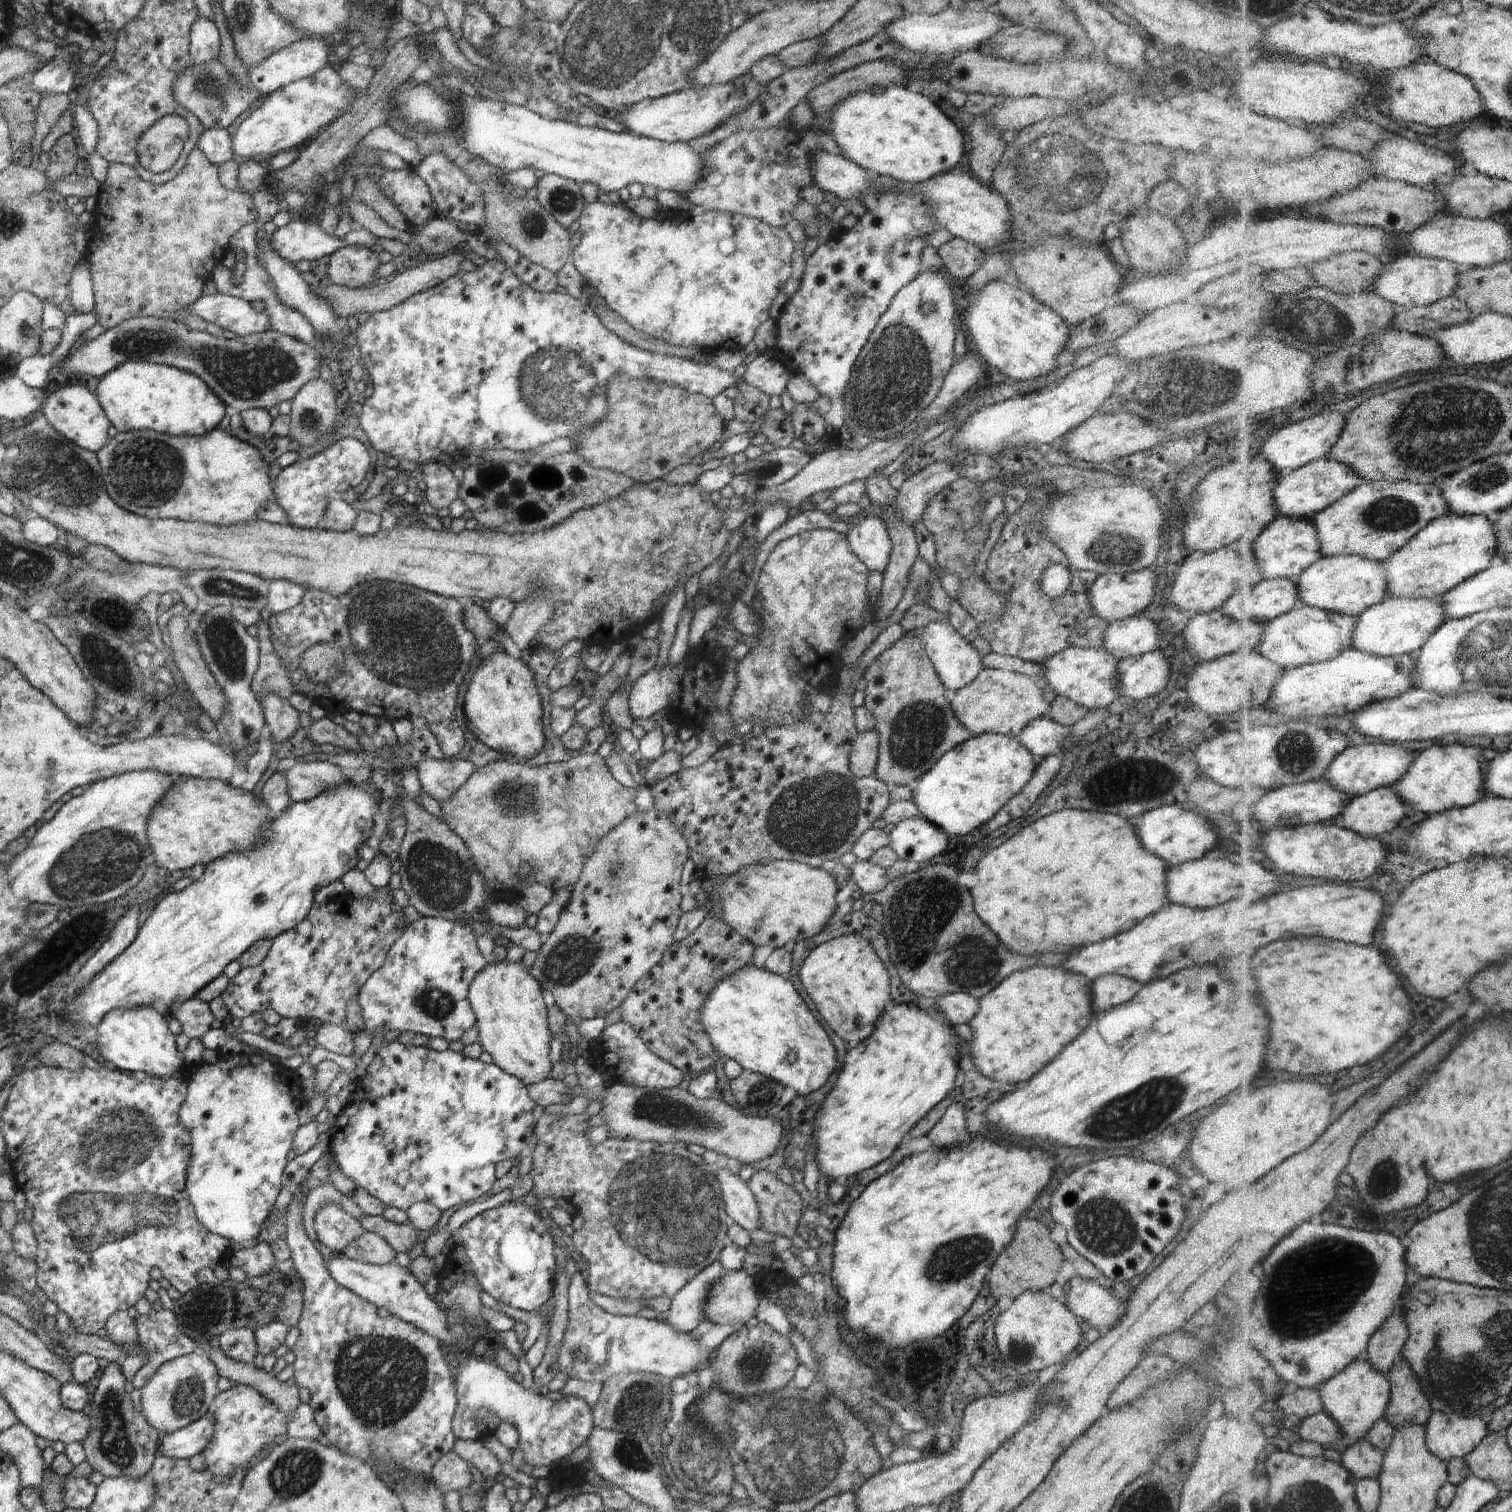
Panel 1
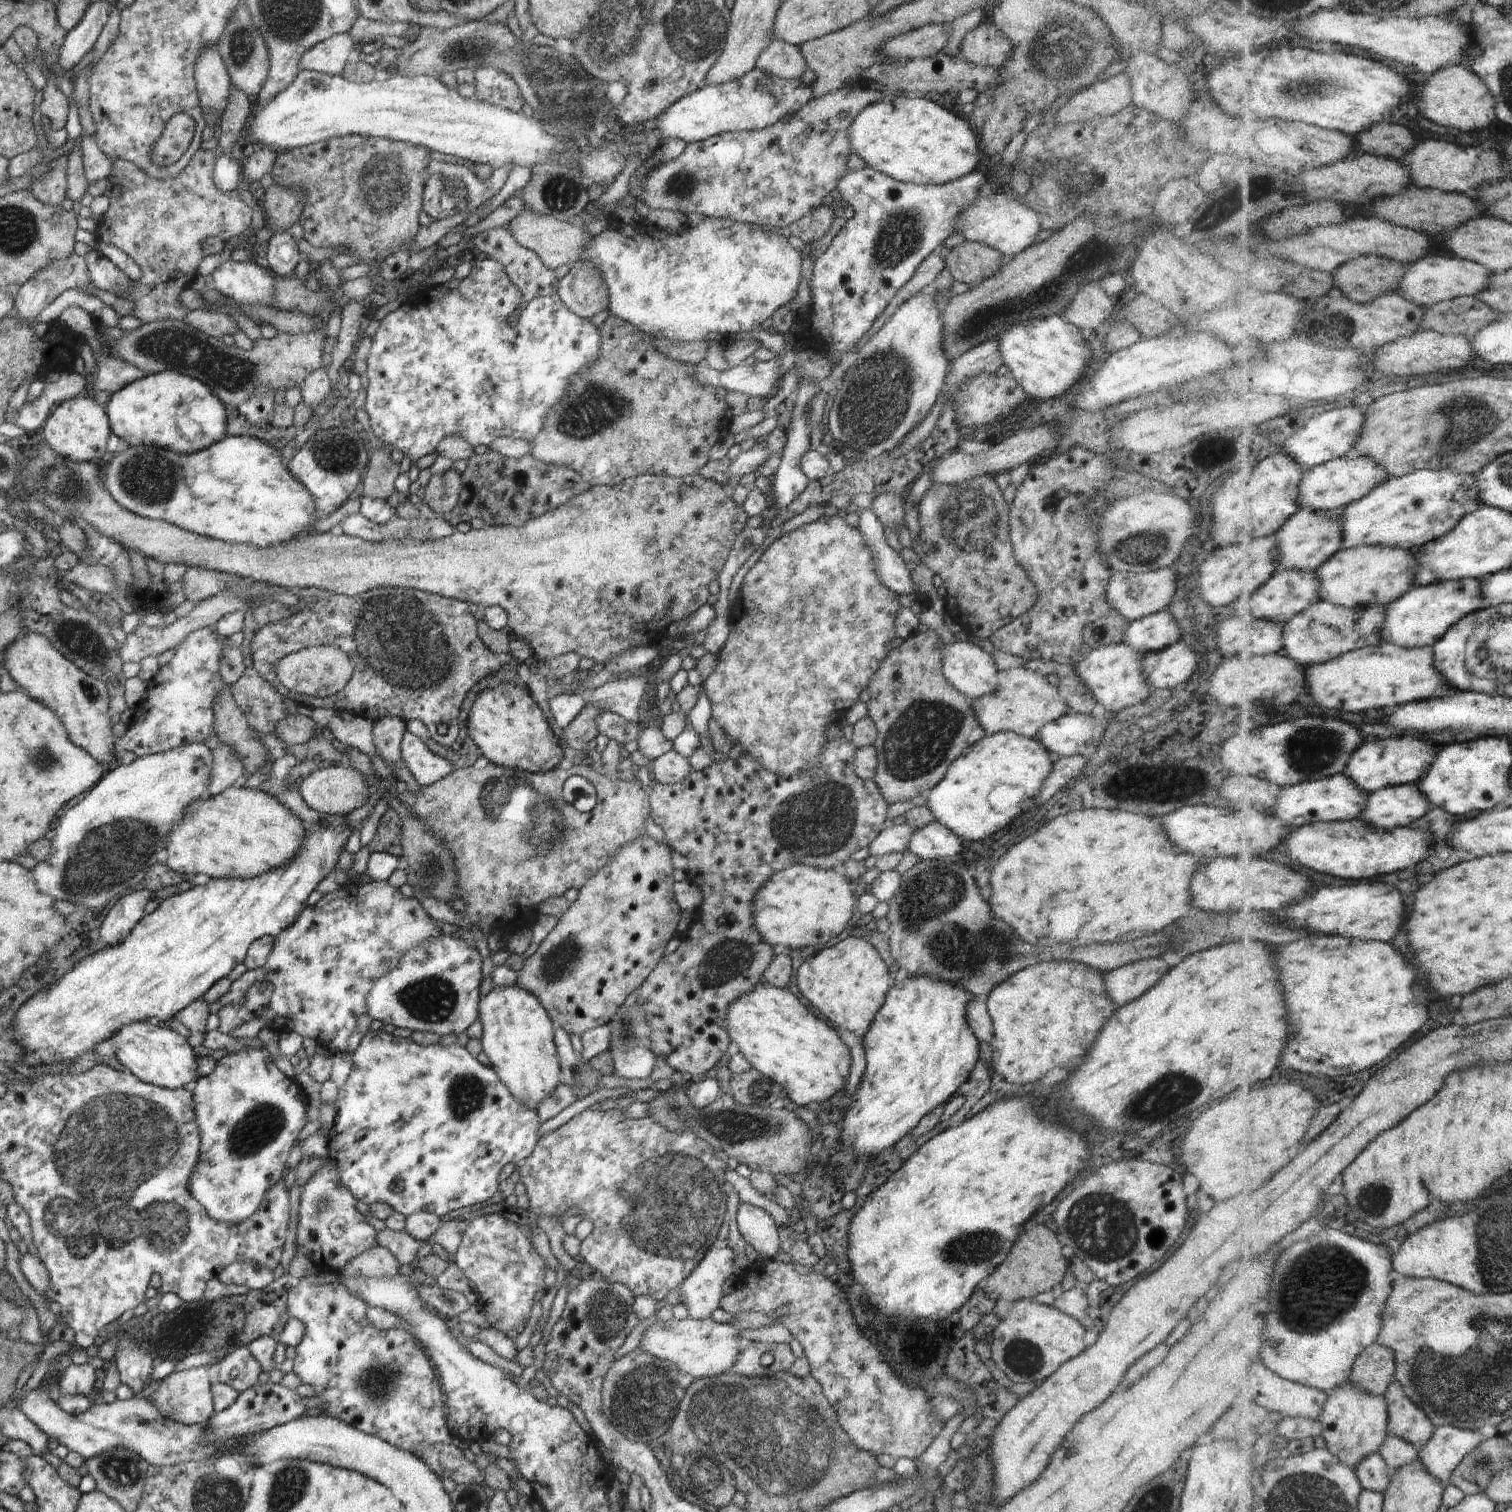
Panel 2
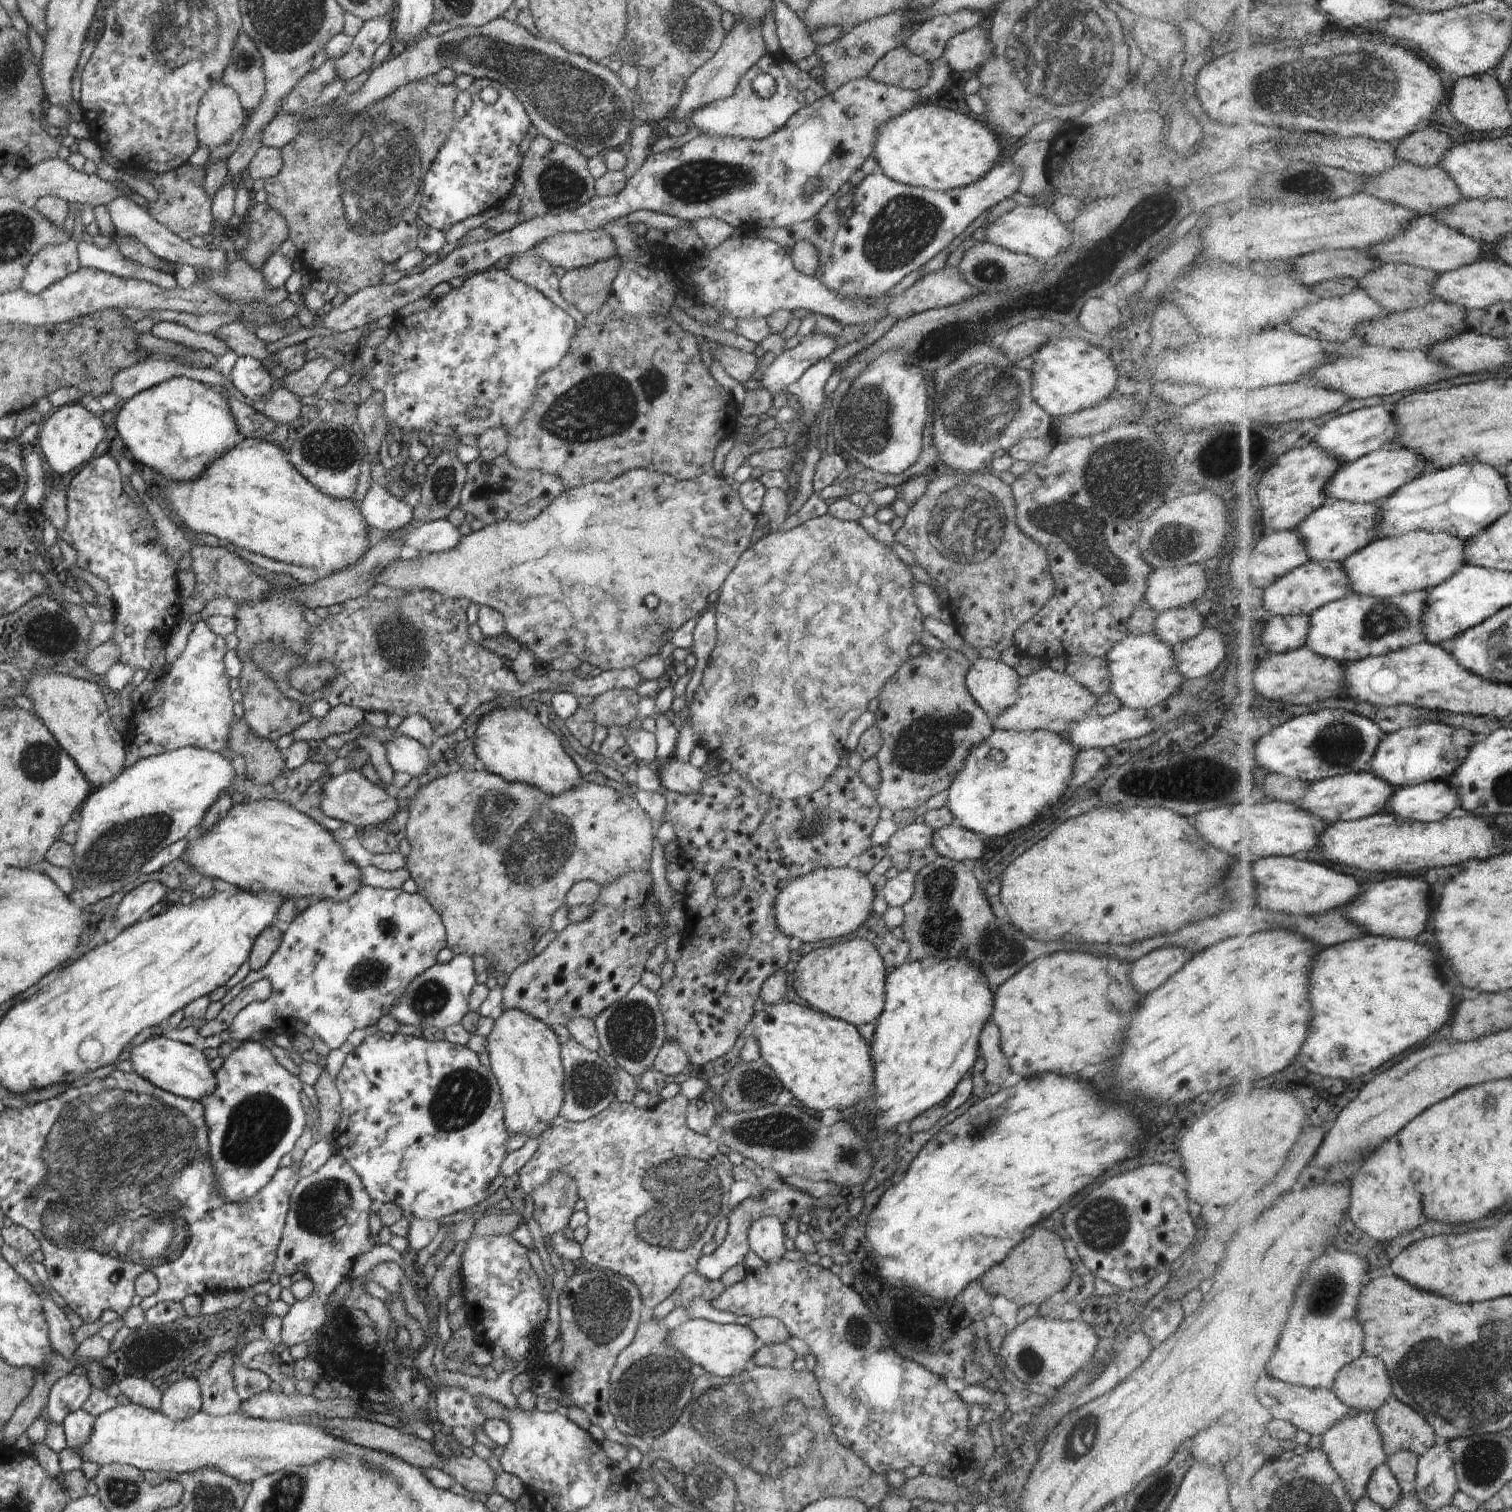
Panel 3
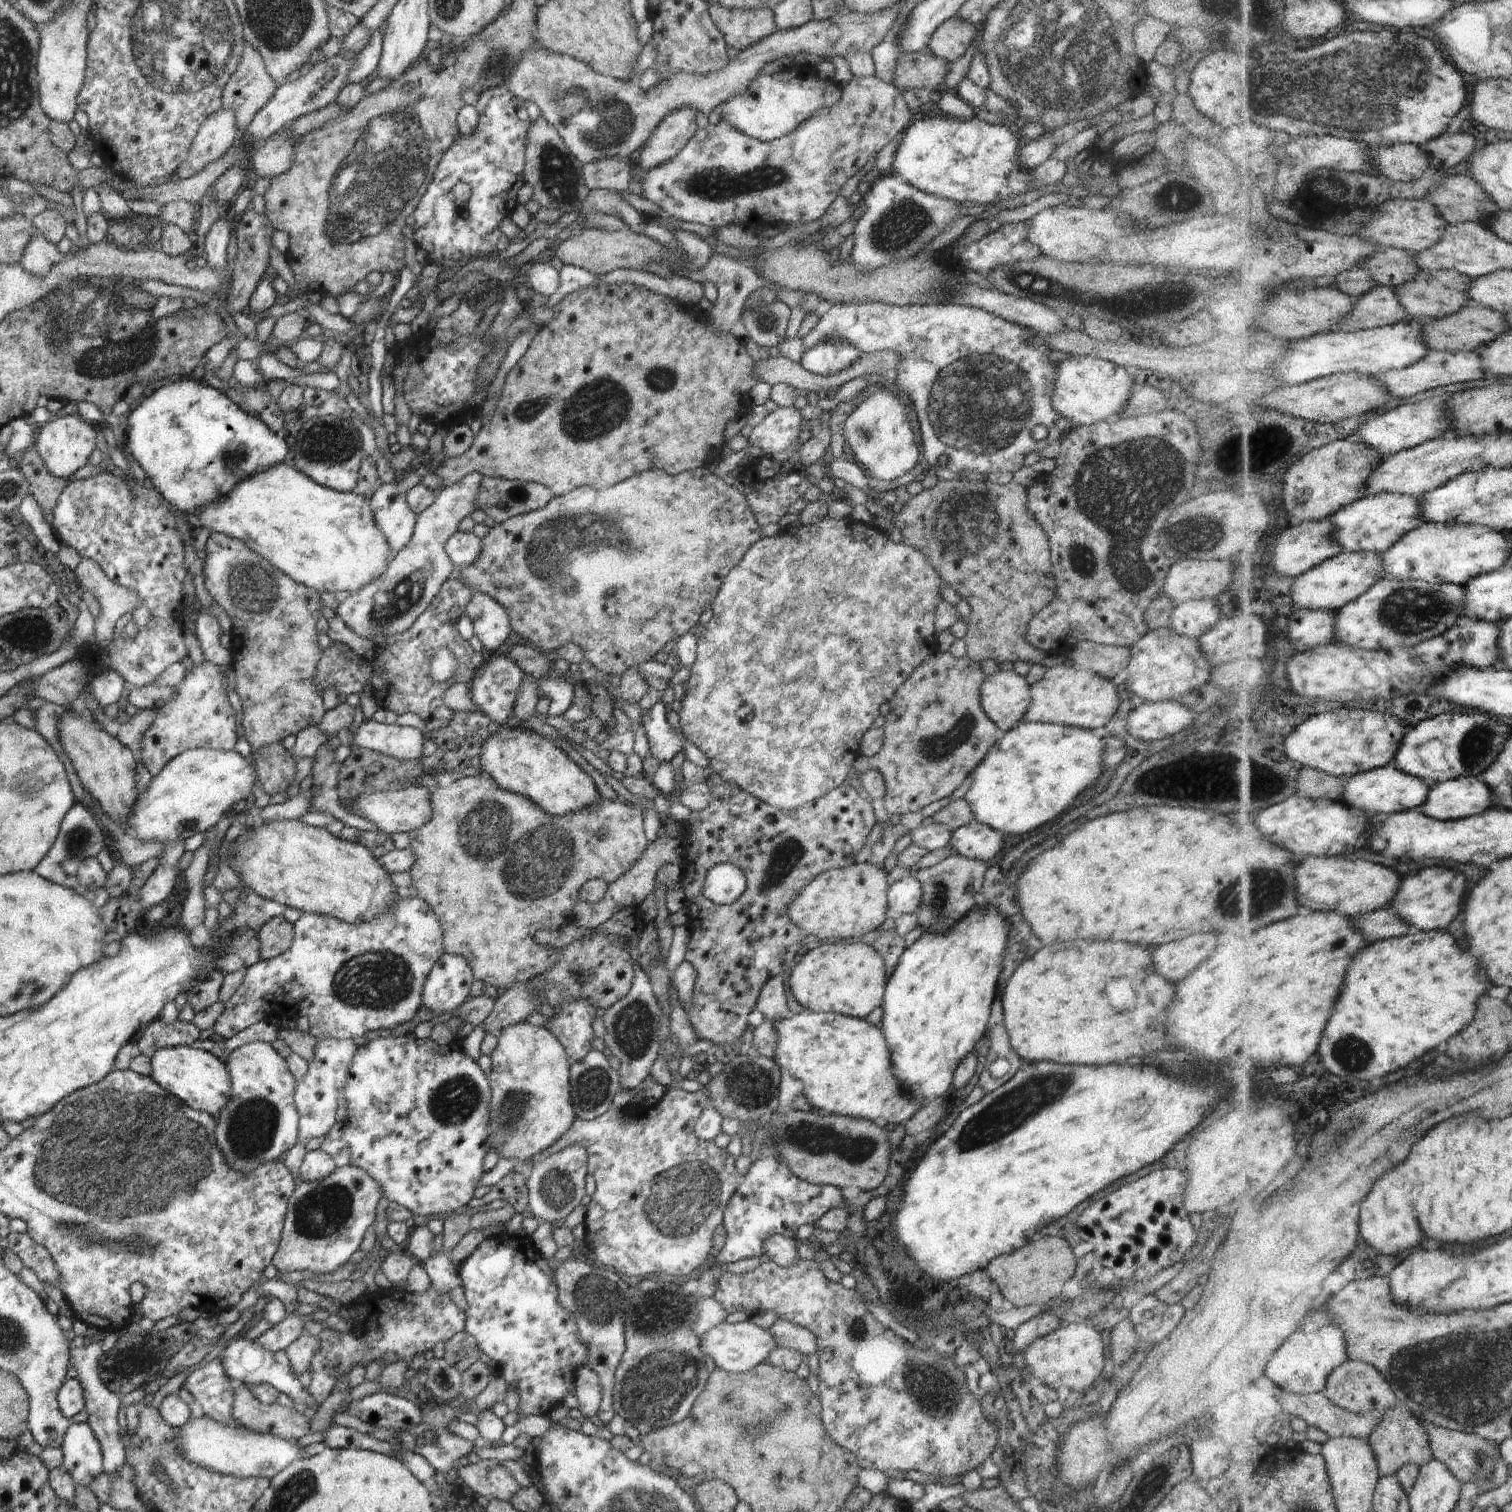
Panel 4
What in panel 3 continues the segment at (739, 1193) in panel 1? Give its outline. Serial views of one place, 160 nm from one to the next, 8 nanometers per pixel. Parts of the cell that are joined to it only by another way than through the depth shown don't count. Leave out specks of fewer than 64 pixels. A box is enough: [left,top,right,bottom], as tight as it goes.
[748,1217,785,1263]

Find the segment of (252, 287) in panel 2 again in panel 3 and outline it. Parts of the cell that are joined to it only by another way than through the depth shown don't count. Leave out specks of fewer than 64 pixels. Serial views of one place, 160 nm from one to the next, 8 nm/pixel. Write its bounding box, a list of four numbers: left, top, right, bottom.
[107,195,226,271]

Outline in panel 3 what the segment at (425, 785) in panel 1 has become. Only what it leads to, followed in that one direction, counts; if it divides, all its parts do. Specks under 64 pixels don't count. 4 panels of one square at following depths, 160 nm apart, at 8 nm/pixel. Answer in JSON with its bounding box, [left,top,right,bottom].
[383,733,429,777]

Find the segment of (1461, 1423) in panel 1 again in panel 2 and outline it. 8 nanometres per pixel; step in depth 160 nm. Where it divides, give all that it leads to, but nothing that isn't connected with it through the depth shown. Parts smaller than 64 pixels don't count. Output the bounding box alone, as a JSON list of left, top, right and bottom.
[1419,1425,1488,1487]

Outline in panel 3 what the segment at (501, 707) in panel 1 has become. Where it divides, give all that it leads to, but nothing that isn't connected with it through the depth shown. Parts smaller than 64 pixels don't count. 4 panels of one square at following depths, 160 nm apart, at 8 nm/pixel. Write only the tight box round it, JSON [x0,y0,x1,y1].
[475,707,583,795]

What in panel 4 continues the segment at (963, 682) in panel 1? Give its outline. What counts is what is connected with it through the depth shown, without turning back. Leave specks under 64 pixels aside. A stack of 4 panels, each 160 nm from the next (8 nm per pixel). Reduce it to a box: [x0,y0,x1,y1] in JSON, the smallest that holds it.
[981,670,1030,732]

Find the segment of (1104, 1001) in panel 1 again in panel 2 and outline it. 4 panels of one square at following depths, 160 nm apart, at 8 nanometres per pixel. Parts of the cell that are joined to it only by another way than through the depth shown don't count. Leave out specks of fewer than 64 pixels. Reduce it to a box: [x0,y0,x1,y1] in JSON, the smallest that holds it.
[1103,956,1169,1007]

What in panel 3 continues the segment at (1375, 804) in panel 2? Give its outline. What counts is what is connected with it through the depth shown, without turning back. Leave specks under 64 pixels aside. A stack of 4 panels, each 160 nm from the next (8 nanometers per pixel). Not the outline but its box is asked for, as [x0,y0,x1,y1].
[1386,780,1462,823]

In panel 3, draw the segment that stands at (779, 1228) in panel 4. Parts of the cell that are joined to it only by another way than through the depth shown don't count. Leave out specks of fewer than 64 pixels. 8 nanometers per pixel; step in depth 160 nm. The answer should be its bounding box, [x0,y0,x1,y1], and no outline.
[696,1182,817,1280]

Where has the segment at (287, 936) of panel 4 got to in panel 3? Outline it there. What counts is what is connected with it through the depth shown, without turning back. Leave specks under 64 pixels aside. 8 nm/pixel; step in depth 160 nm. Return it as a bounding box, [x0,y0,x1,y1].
[247,924,284,970]

